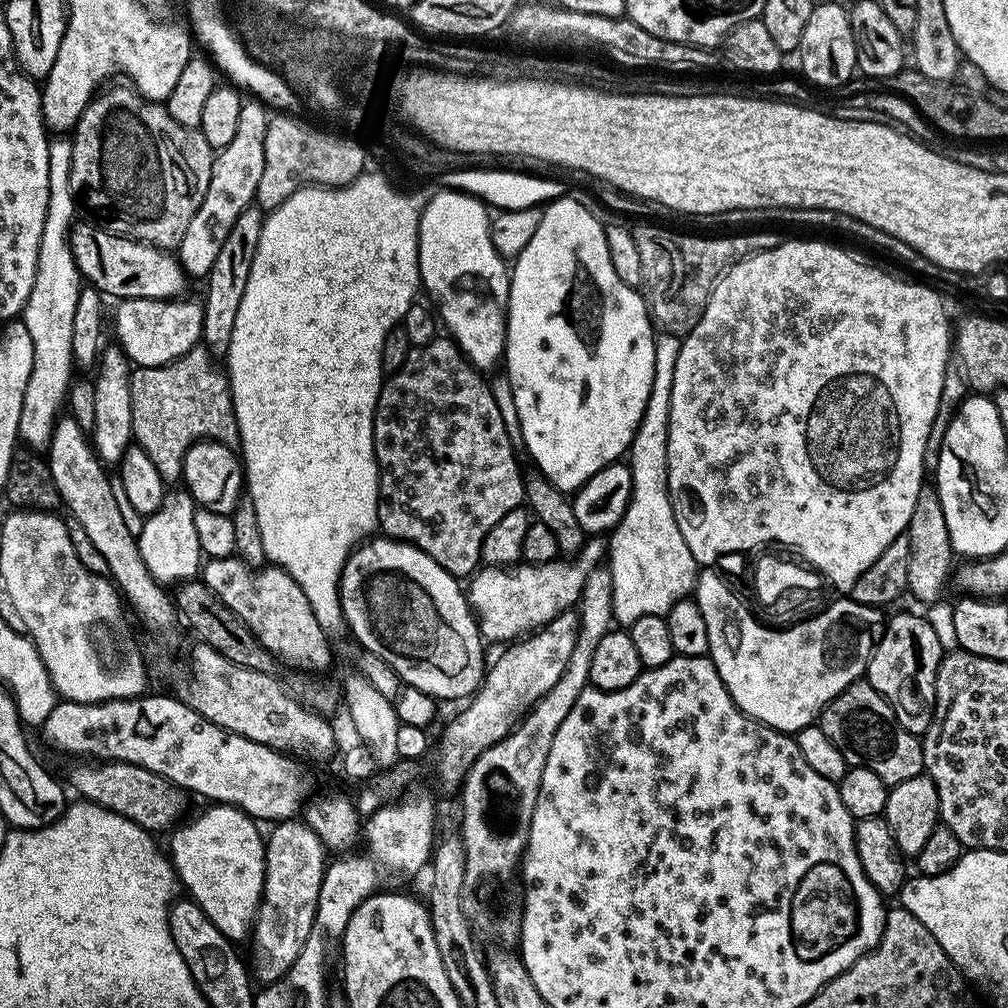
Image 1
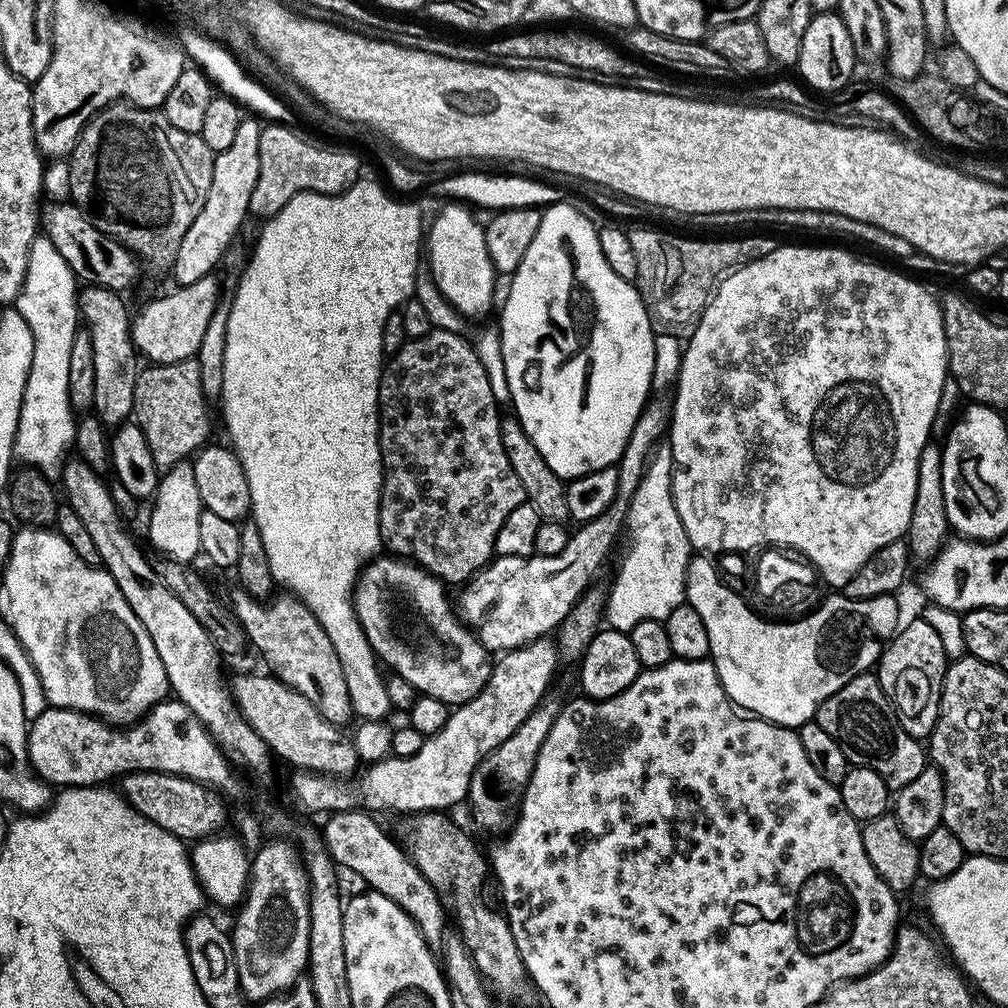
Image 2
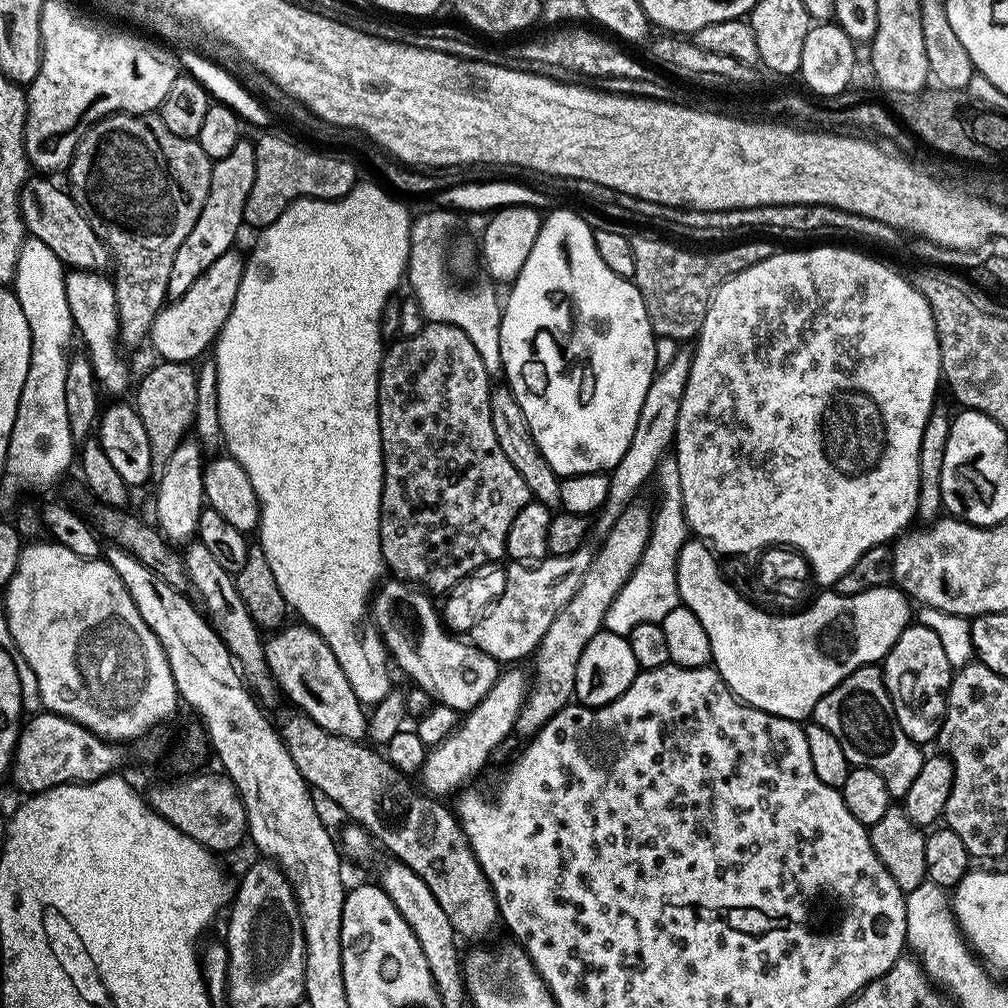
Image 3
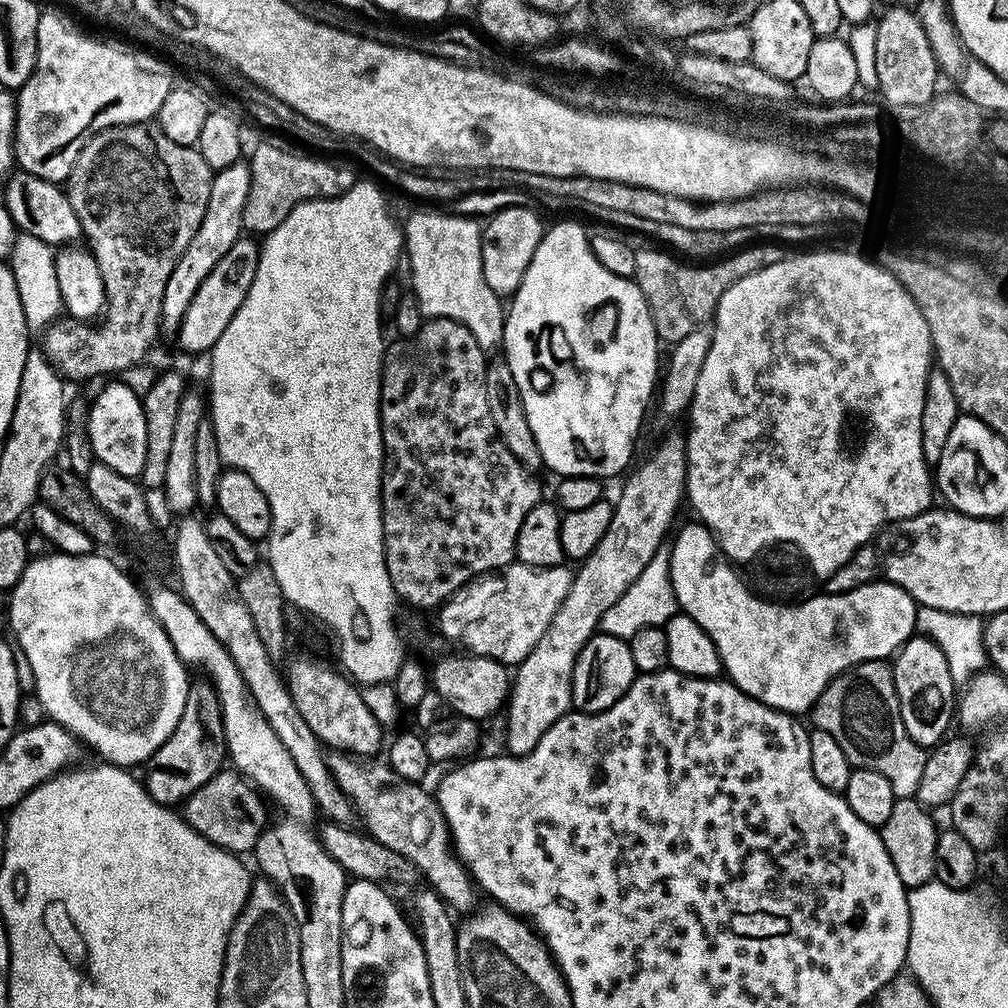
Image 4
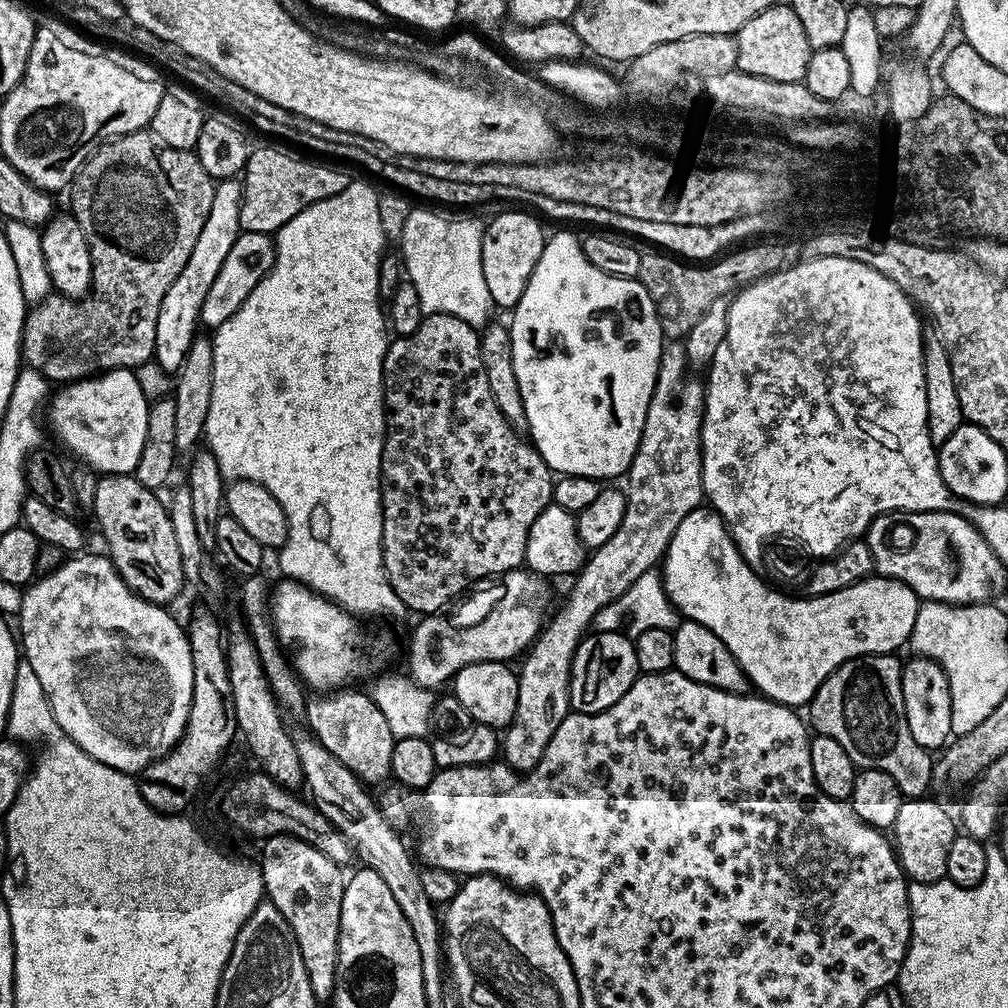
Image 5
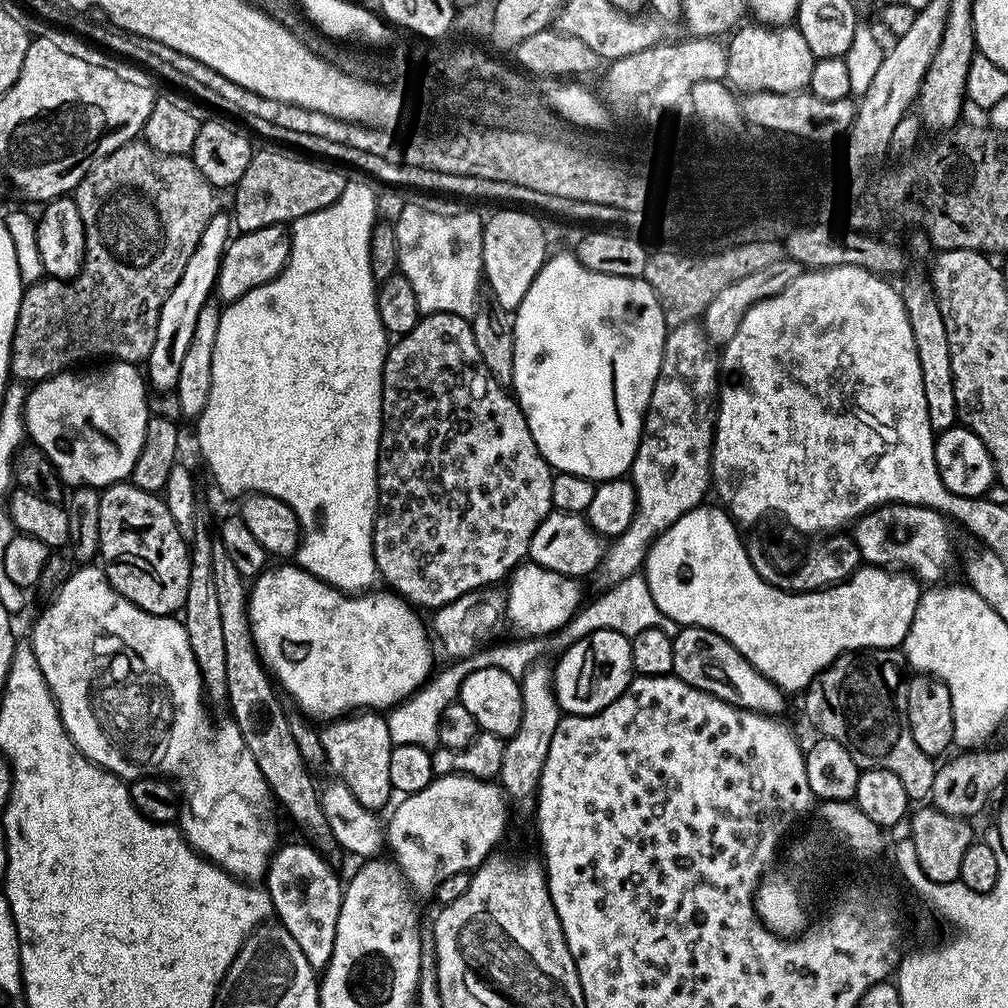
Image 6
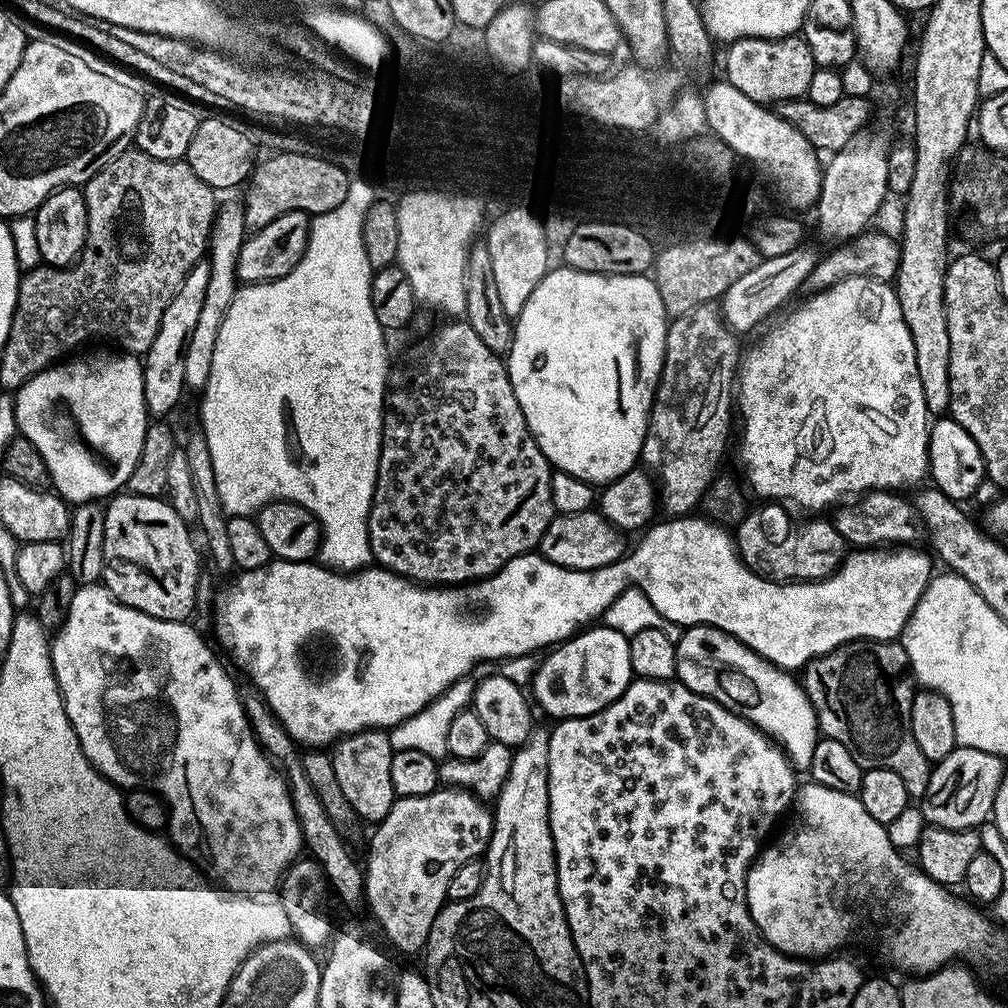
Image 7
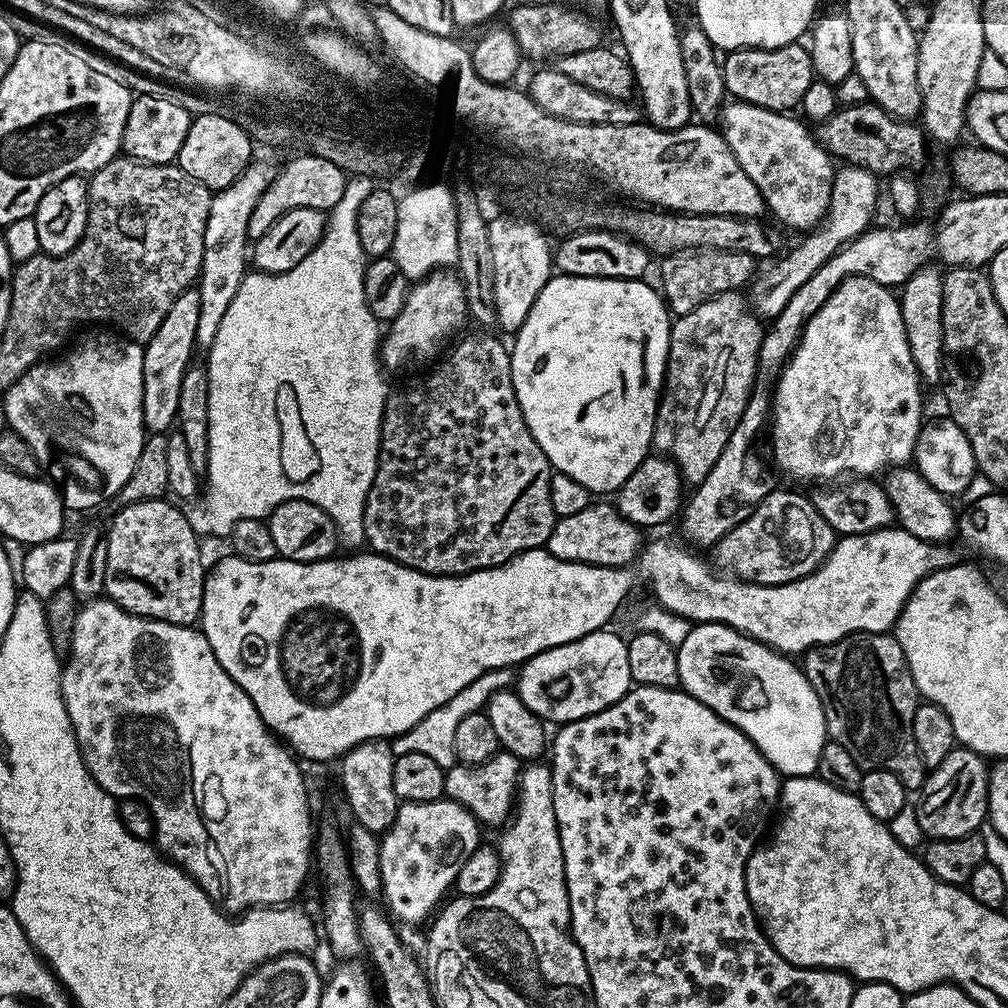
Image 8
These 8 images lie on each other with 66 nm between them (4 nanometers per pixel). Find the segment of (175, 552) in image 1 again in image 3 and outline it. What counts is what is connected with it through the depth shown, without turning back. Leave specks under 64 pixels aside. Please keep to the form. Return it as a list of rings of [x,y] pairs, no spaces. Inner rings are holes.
[[[185,438],[178,446],[178,450],[174,450],[170,462],[166,462],[166,470],[158,473],[158,479],[155,481],[157,484],[154,523],[164,535],[164,539],[173,545],[183,545],[195,537],[198,518],[206,507],[204,499],[205,463],[206,453],[201,448],[200,441],[195,438]]]

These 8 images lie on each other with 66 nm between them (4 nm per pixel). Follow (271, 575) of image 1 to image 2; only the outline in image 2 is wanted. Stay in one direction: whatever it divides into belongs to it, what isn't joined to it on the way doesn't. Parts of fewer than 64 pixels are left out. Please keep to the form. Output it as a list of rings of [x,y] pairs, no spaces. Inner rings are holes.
[[[239,586],[233,588],[230,609],[239,620],[247,643],[251,647],[253,644],[264,655],[268,663],[267,671],[302,694],[302,698],[306,698],[306,702],[310,702],[314,710],[326,718],[326,722],[344,726],[348,719],[353,719],[350,690],[346,690],[346,674],[342,674],[342,662],[338,662],[334,645],[330,643],[326,630],[322,630],[316,615],[291,594],[277,595],[265,603],[255,600]]]

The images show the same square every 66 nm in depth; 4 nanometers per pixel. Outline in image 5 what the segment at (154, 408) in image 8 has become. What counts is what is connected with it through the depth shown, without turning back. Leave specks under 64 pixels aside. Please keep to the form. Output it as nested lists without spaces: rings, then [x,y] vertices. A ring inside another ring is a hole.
[[[236,178],[219,181],[214,190],[214,202],[210,206],[210,214],[198,234],[198,242],[194,242],[194,250],[190,250],[190,258],[186,258],[182,274],[178,274],[170,290],[166,290],[166,298],[162,298],[162,310],[158,310],[154,364],[164,372],[169,374],[179,372],[186,354],[192,349],[192,341],[198,335],[200,307],[206,298],[206,290],[210,290],[210,282],[214,282],[218,270],[222,270],[222,261],[226,258],[226,254],[230,254],[230,246],[234,246],[234,242],[241,234],[241,206],[241,181]]]

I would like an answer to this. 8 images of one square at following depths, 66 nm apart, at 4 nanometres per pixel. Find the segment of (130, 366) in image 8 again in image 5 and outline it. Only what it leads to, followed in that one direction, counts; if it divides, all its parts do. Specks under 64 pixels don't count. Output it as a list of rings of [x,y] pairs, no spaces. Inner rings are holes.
[[[110,368],[99,374],[65,383],[55,389],[46,408],[46,424],[83,463],[100,474],[135,473],[146,442],[149,397],[144,397],[137,373],[131,368]]]

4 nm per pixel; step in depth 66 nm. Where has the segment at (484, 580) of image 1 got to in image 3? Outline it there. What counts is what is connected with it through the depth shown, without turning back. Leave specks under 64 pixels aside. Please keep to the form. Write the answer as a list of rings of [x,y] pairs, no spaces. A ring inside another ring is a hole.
[[[681,347],[674,354],[674,362],[670,366],[659,369],[650,382],[650,390],[646,390],[646,402],[642,402],[642,411],[638,414],[638,426],[634,426],[634,438],[630,438],[630,446],[618,466],[611,469],[608,479],[606,502],[599,509],[590,524],[589,537],[594,543],[603,543],[606,534],[618,517],[626,510],[626,506],[637,499],[638,490],[657,471],[660,461],[673,447],[678,426],[678,410],[682,410],[682,396],[686,394],[686,378],[690,378],[693,349]],[[585,544],[572,554],[548,556],[533,564],[527,564],[521,561],[509,563],[505,567],[507,584],[504,592],[486,608],[484,614],[471,629],[471,643],[476,648],[482,650],[483,653],[494,658],[499,664],[514,664],[520,662],[520,659],[527,655],[529,657],[532,653],[535,653],[542,637],[546,634],[546,630],[550,628],[551,622],[565,608],[566,602],[577,592],[577,588],[581,585],[581,580],[585,576],[586,570],[589,569],[594,556],[595,547],[590,544]]]

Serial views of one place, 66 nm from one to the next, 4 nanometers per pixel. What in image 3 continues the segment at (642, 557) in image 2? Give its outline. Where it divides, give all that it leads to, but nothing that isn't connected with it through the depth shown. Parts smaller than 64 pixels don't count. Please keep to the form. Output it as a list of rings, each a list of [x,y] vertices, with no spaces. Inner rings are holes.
[[[668,454],[660,461],[654,476],[654,484],[660,491],[660,505],[655,505],[652,518],[650,538],[646,542],[646,550],[642,550],[642,558],[638,566],[630,574],[626,586],[610,602],[610,610],[606,610],[604,628],[607,631],[627,636],[634,626],[642,622],[659,624],[664,621],[670,610],[681,607],[678,590],[678,554],[682,546],[690,538],[690,529],[684,517],[682,506],[682,486],[678,482],[678,466],[675,455]]]

